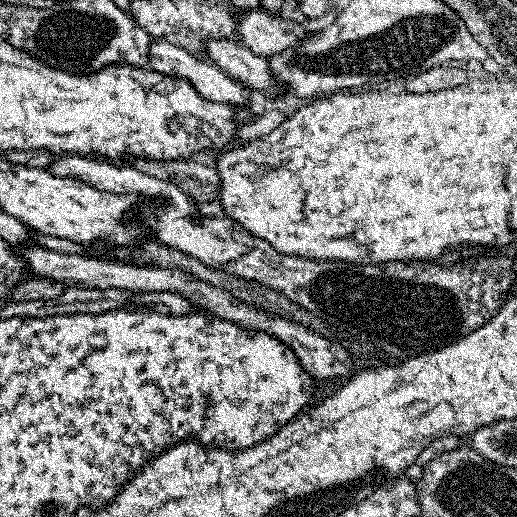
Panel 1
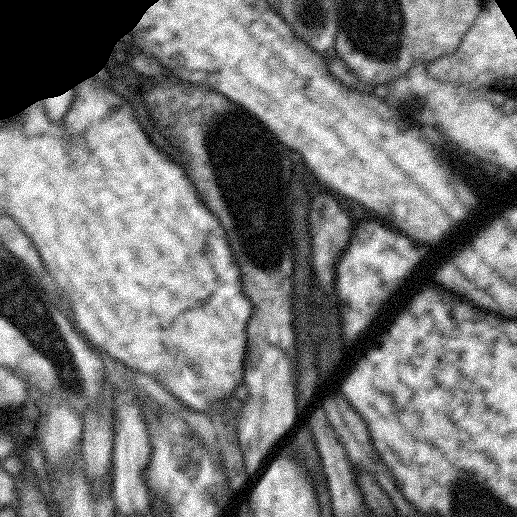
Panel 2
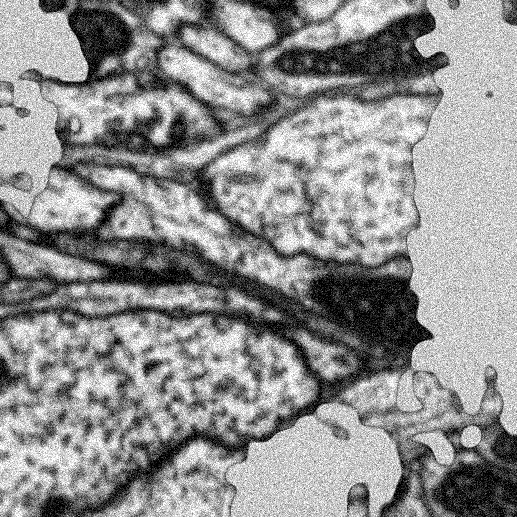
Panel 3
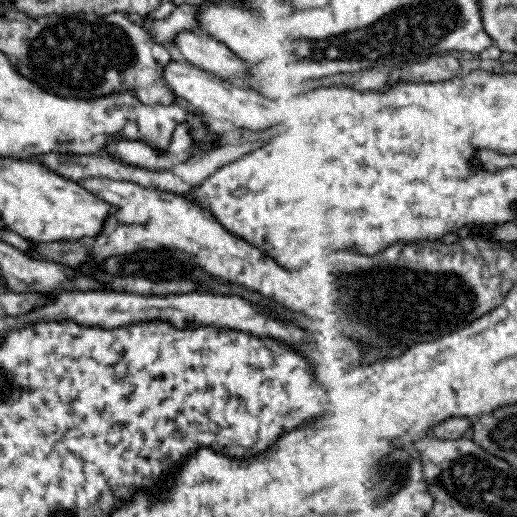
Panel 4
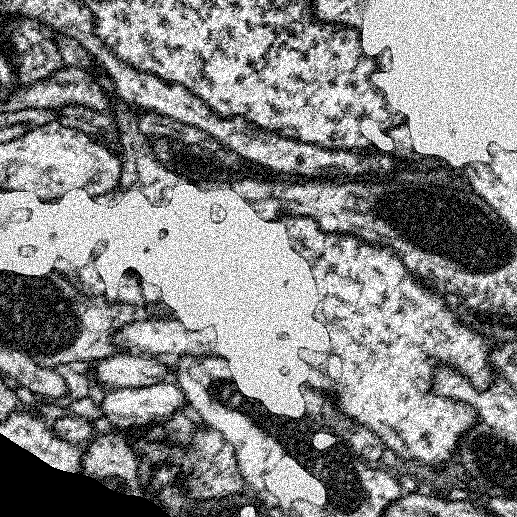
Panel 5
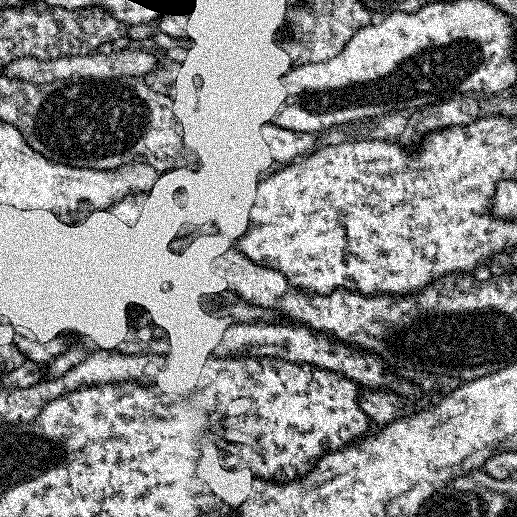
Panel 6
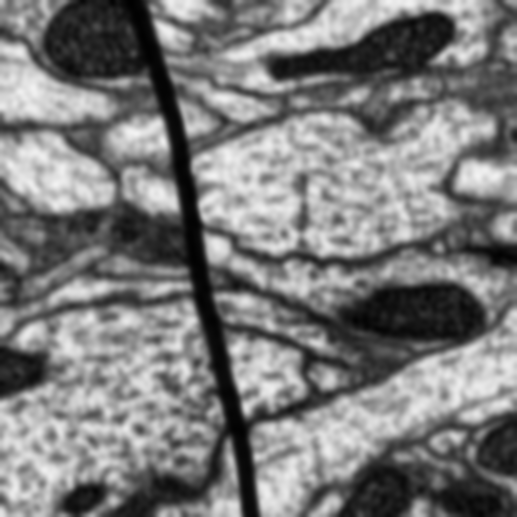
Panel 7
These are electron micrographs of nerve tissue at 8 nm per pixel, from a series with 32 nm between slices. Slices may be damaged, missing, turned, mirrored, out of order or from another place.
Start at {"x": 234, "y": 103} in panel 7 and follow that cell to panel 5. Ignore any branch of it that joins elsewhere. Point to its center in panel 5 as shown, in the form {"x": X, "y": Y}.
{"x": 173, "y": 337}

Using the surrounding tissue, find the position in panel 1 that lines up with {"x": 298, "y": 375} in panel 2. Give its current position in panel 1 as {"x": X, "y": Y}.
{"x": 205, "y": 263}

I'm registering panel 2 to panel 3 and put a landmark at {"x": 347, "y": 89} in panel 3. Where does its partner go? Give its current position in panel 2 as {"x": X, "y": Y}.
{"x": 72, "y": 323}

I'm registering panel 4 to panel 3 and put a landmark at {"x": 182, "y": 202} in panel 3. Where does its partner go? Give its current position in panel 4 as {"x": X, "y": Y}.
{"x": 184, "y": 215}

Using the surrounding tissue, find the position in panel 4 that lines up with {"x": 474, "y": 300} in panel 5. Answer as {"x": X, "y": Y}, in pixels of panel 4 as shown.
{"x": 469, "y": 246}

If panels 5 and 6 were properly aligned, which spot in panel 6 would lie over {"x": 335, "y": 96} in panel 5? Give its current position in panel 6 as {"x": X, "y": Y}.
{"x": 294, "y": 415}

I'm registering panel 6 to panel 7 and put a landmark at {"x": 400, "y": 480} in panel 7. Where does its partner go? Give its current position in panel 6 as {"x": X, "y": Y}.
{"x": 462, "y": 506}

